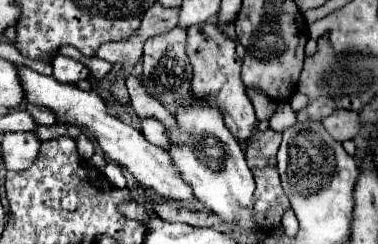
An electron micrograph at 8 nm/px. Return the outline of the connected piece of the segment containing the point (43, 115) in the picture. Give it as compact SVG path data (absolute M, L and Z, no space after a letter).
M27 104L27 110L37 118L39 124L45 124L45 126L51 126L51 124L57 124L57 118L55 118L55 112L49 110L47 106L39 106L39 104Z

